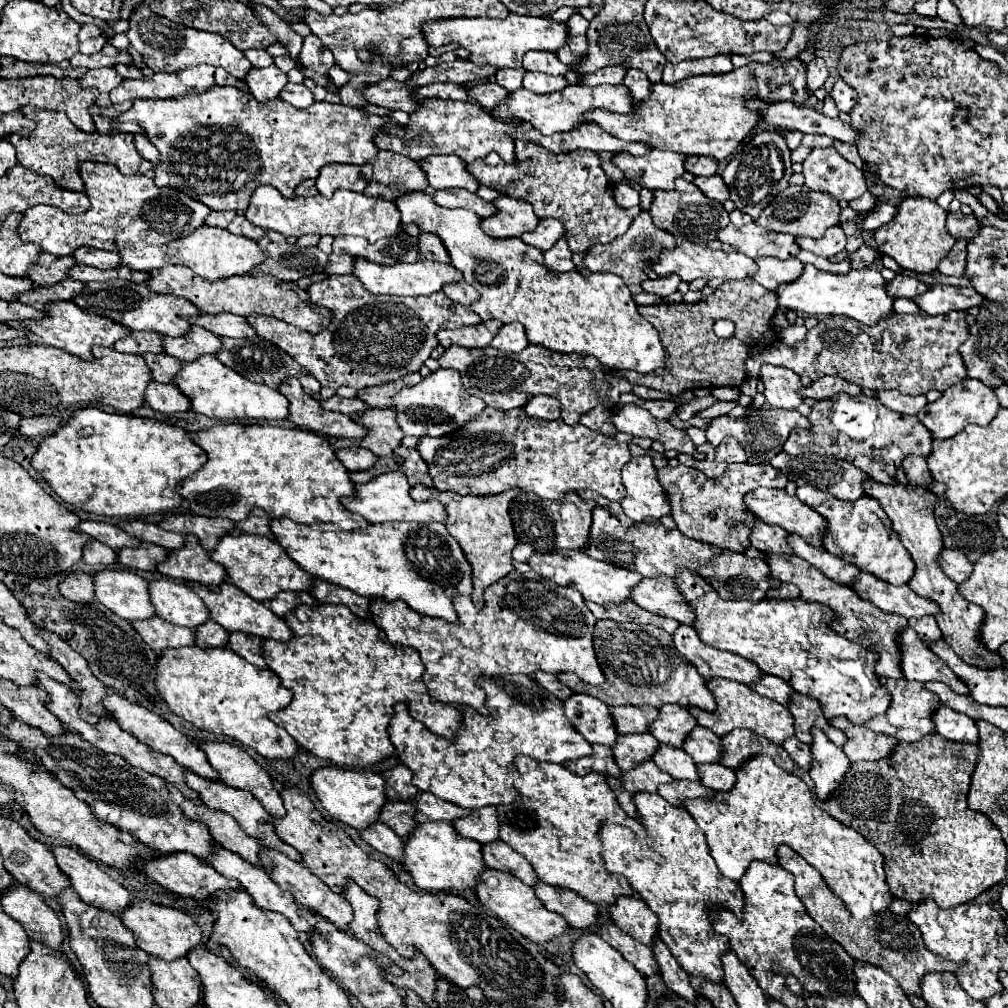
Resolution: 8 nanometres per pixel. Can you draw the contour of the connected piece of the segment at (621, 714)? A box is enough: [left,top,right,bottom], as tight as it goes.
[608,706,656,734]

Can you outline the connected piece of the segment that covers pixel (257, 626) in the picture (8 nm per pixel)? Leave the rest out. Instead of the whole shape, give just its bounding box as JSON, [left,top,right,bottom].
[190,582,292,642]

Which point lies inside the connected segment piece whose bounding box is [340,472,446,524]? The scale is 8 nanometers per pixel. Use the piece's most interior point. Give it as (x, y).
(385, 499)

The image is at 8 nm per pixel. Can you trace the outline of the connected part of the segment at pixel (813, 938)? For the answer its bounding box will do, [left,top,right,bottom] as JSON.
[712,862,854,1002]

